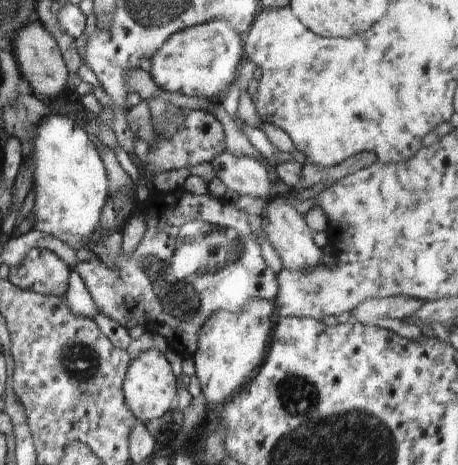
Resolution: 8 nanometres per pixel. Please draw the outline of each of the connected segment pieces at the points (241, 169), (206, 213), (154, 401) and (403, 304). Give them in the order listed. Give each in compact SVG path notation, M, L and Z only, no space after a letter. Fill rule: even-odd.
M225 150L211 162L215 176L236 195L248 194L264 201L270 198L270 179L266 167L254 157L235 156Z
M183 189L164 192L158 197L164 206L159 212L160 218L148 218L145 233L136 248L129 255L120 250L112 268L98 258L78 262L72 247L39 230L10 237L2 246L2 260L8 267L18 266L30 249L50 250L82 277L99 312L119 322L120 326L124 325L127 330L141 324L148 331L162 335L179 355L193 356L197 349L198 331L213 312L222 309L238 312L248 300L256 297L274 302L279 292L278 274L264 263L260 245L256 242L258 234L250 230L248 214L237 210L233 203L215 200L210 194L195 195Z
M154 347L130 360L122 390L130 412L144 423L152 418L160 418L163 414L170 413L172 408L176 406L177 378L174 376L164 353Z
M393 296L384 298L371 298L363 300L352 310L352 320L365 325L374 325L377 320L391 318L403 321L407 316L413 315L424 302L409 296Z

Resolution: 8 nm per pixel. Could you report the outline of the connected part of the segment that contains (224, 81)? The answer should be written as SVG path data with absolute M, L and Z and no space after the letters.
M225 20L208 21L175 32L149 56L149 75L165 91L196 98L212 98L226 92L245 56L244 39Z

